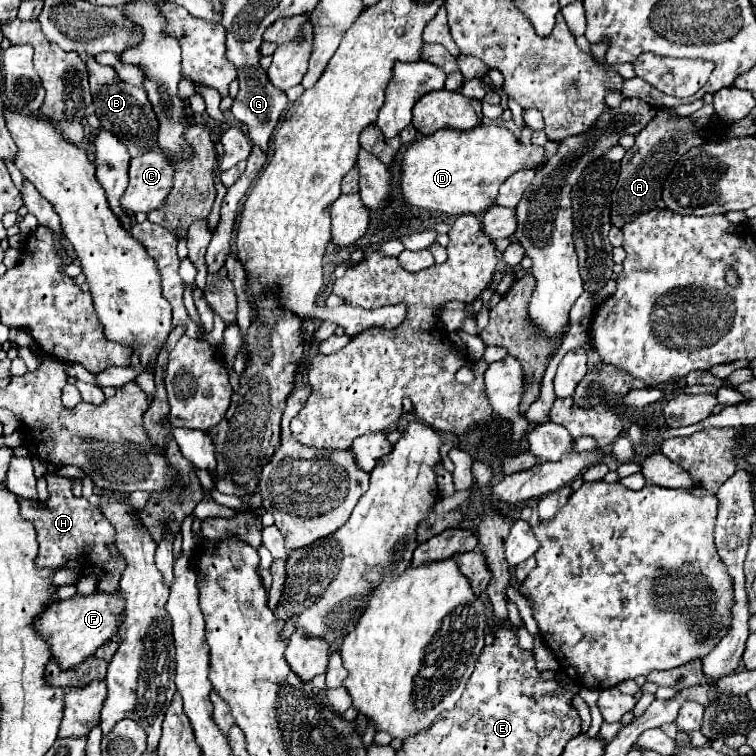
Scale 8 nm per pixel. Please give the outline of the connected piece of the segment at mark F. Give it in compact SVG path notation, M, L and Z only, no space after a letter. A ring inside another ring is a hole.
M98 592L90 596L76 594L74 598L50 604L42 614L34 618L32 626L48 642L50 656L52 660L56 660L58 668L68 670L82 664L88 656L94 654L94 650L98 650L104 642L108 642L114 636L114 632L118 630L122 608L124 602L118 600L116 594L98 594Z

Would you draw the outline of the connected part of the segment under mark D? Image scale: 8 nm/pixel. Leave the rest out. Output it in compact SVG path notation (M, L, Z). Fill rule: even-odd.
M480 124L472 130L440 130L414 140L402 158L400 192L402 200L416 208L436 210L450 216L482 214L498 196L500 184L520 168L542 164L544 148L522 146L514 134L496 124Z

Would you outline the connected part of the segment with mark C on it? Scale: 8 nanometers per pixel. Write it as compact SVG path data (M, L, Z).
M150 150L130 162L130 184L120 206L126 212L150 212L160 208L172 190L174 168L160 150Z

